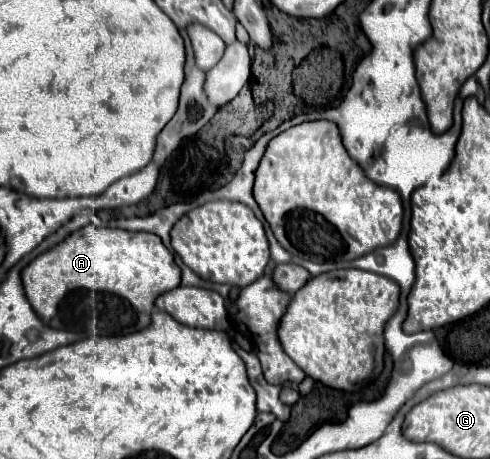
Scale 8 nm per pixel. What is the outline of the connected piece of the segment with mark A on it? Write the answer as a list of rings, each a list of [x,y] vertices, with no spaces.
[[[88,224],[76,230],[56,248],[40,254],[22,272],[22,284],[32,308],[50,328],[70,330],[84,336],[124,336],[150,326],[154,302],[166,290],[180,286],[182,270],[162,240],[150,232],[126,232]]]

